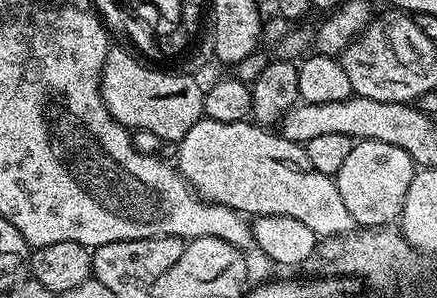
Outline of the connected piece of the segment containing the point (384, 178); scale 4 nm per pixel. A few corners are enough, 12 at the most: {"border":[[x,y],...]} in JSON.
{"border":[[355,141],[336,176],[359,227],[389,227],[415,173],[396,144]]}

